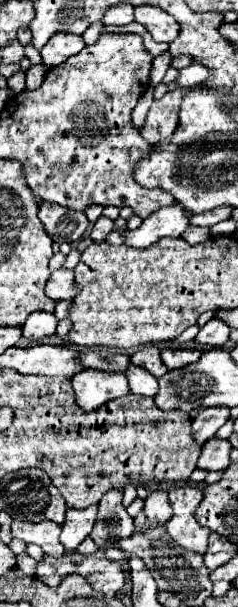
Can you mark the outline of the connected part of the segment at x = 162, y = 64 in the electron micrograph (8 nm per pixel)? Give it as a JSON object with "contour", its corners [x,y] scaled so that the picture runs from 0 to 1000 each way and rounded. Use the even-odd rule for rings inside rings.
{"contour":[[[681,87],[664,94],[647,94],[647,104],[639,104],[639,117],[630,117],[630,140],[655,143],[681,127],[697,124],[706,110],[714,110],[714,100],[723,100],[723,91],[714,87]]]}

